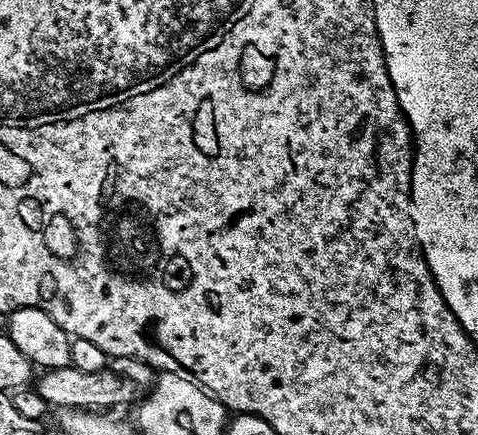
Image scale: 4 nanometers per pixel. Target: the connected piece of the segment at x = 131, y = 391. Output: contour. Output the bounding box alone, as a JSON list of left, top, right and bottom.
[34,356,154,410]

